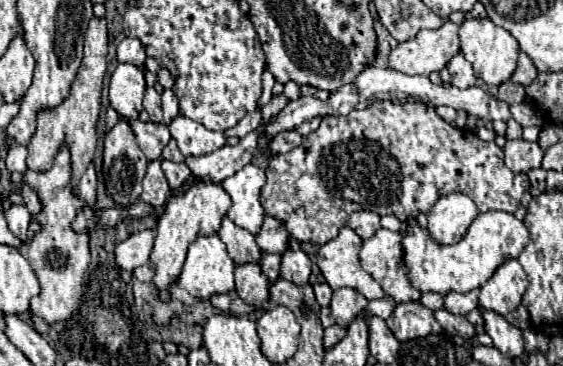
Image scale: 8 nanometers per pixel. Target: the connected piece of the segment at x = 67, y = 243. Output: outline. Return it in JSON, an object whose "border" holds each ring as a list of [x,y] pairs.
{"border":[[[65,148],[57,154],[51,170],[33,172],[27,168],[23,172],[23,182],[29,184],[43,202],[43,210],[33,218],[45,226],[25,250],[25,256],[41,284],[41,294],[31,300],[29,314],[39,316],[47,324],[69,320],[79,312],[83,298],[83,274],[87,272],[89,266],[89,236],[71,230],[73,218],[85,204],[71,192],[69,174],[71,174],[69,152]]]}

